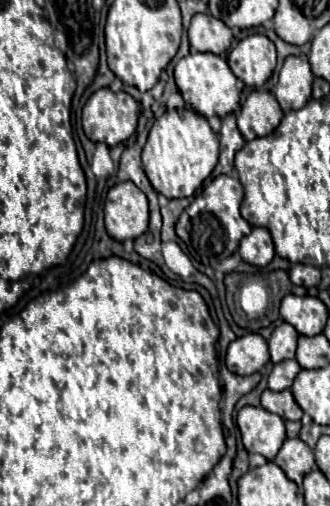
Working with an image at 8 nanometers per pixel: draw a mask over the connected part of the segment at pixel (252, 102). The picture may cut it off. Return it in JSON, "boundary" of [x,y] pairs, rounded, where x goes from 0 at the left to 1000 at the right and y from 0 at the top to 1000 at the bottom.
{"boundary":[[[767,178],[736,206],[730,229],[718,233],[724,261],[736,273],[773,277],[785,269],[815,269],[852,241],[858,221],[821,182]]]}

